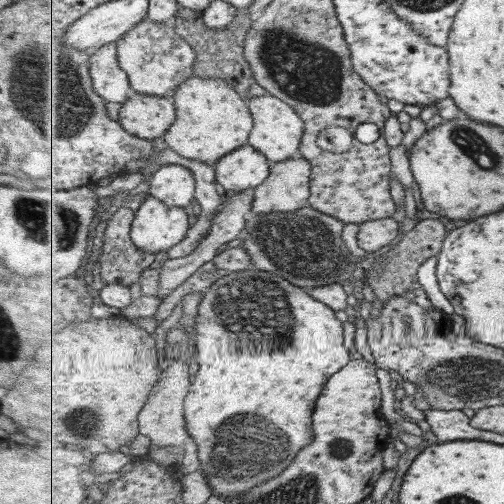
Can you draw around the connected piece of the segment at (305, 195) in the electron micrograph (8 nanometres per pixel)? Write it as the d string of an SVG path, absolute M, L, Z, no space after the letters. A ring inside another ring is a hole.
M300 154L272 164L269 178L253 190L255 214L295 212L311 203L313 166Z

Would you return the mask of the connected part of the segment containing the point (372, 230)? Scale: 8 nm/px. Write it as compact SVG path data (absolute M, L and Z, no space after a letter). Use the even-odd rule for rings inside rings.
M392 217L364 222L358 234L359 246L373 257L391 246L391 239L399 234L399 225Z

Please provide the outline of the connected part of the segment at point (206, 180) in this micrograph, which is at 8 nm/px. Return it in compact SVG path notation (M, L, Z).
M175 150L158 152L154 157L154 169L163 165L179 164L189 167L196 175L196 200L199 206L194 214L192 228L183 242L167 252L169 259L189 256L199 248L199 244L205 240L207 232L213 226L213 218L219 214L224 204L221 194L217 192L216 170L211 164L191 160L177 154Z

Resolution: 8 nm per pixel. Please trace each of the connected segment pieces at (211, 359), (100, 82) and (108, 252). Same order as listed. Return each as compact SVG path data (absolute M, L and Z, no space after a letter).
M261 269L239 270L229 272L217 280L204 291L198 315L195 318L196 359L199 365L198 371L193 375L193 386L185 401L185 416L188 422L188 432L194 443L198 446L199 468L205 472L209 484L213 486L217 496L239 496L253 486L259 486L263 482L279 476L283 470L289 468L289 462L295 460L297 452L309 444L313 444L313 410L317 404L321 392L328 384L333 374L339 373L347 367L351 361L349 348L343 342L343 322L335 316L335 310L316 300L309 291L300 286L295 286L289 279L281 275L265 272Z
M117 42L91 51L90 70L95 92L107 103L127 103L134 93L129 75L120 65Z
M121 207L117 211L106 216L103 226L104 241L103 254L99 259L99 276L108 284L123 284L123 286L131 286L131 284L139 283L141 274L145 270L151 268L151 264L155 262L155 254L153 252L143 252L132 239L132 224L136 218L136 212L131 208Z

